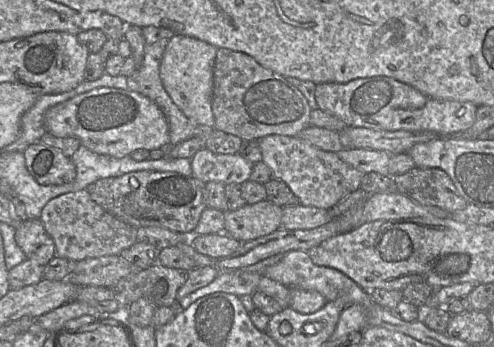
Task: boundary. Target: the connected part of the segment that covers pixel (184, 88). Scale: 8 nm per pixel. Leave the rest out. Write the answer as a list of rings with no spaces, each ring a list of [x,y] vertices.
[[[175,34],[169,40],[160,65],[163,86],[173,102],[193,122],[210,128],[215,128],[212,94],[217,49],[202,40]]]

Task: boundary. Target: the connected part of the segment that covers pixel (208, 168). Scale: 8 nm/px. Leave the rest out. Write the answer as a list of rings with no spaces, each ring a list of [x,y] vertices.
[[[206,147],[191,159],[192,175],[205,184],[216,181],[241,185],[250,178],[254,164],[241,153],[216,154]]]

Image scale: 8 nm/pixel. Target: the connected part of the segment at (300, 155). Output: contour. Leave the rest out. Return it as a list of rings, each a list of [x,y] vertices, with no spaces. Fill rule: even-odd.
[[[269,135],[257,142],[262,161],[271,169],[273,178],[286,183],[303,206],[330,210],[360,188],[363,173],[346,164],[335,152],[319,149],[298,136]]]

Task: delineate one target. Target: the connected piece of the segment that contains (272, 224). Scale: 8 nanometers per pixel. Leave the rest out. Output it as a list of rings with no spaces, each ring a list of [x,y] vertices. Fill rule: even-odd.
[[[267,199],[226,211],[224,233],[240,242],[268,235],[280,228],[282,212],[283,208]]]

